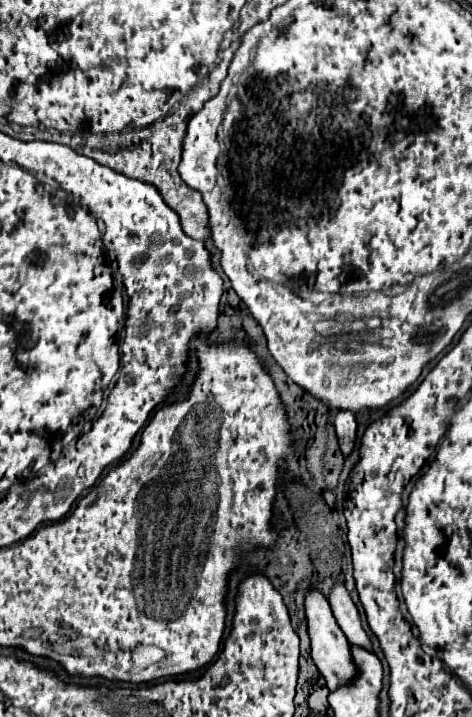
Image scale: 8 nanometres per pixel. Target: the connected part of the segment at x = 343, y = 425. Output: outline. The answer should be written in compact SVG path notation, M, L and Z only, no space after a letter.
M338 412L336 420L334 420L334 428L336 428L336 436L338 436L338 444L340 450L344 454L344 458L350 456L350 452L354 450L354 442L356 442L356 420L352 412Z

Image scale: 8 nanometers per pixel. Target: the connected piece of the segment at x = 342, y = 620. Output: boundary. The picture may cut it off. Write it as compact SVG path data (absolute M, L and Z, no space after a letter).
M344 584L334 586L332 592L330 592L328 602L330 602L332 612L334 612L334 618L338 620L338 626L346 634L348 642L352 646L360 646L360 648L366 648L368 652L372 652L372 642L370 642L368 634L362 628L358 610L356 610L356 606L354 606L354 602L352 602L346 586Z

